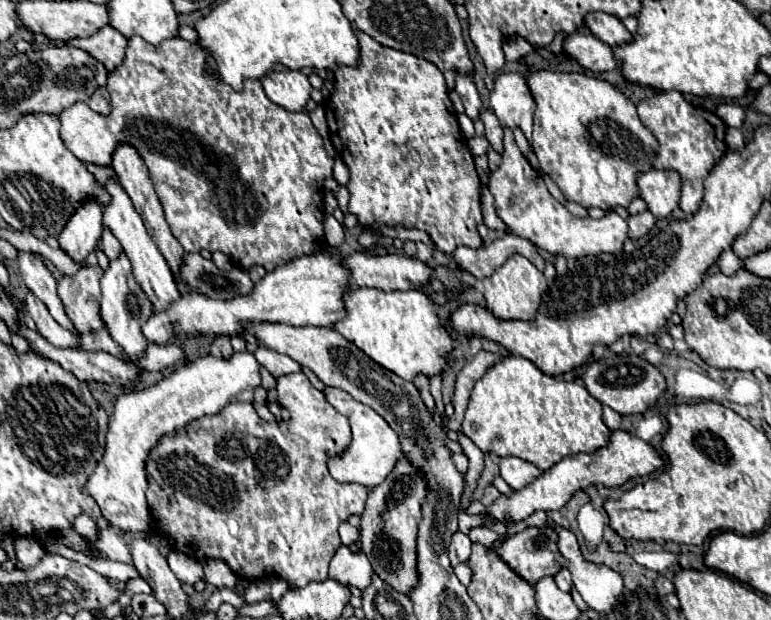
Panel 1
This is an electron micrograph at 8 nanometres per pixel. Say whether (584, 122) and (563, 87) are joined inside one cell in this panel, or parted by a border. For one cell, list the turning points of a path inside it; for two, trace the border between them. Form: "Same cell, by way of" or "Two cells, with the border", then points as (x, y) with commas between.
Same cell, by way of (585, 116), (564, 95)

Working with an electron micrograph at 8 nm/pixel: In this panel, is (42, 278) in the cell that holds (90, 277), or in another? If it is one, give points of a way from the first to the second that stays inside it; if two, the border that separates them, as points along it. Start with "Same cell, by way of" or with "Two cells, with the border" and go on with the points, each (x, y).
Two cells, with the border (57, 282), (57, 294), (58, 297), (61, 299), (62, 305), (64, 306), (65, 314), (68, 316), (68, 319), (72, 322), (73, 330)

